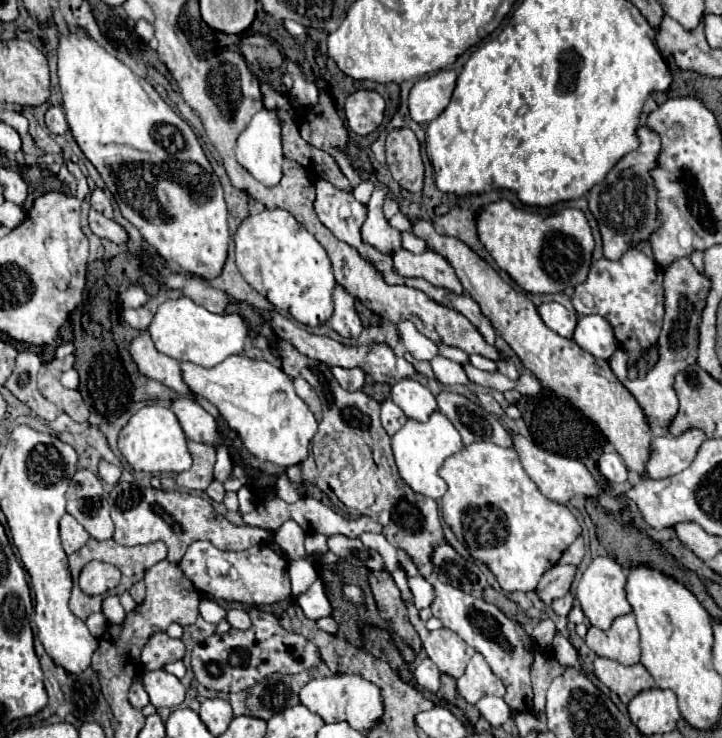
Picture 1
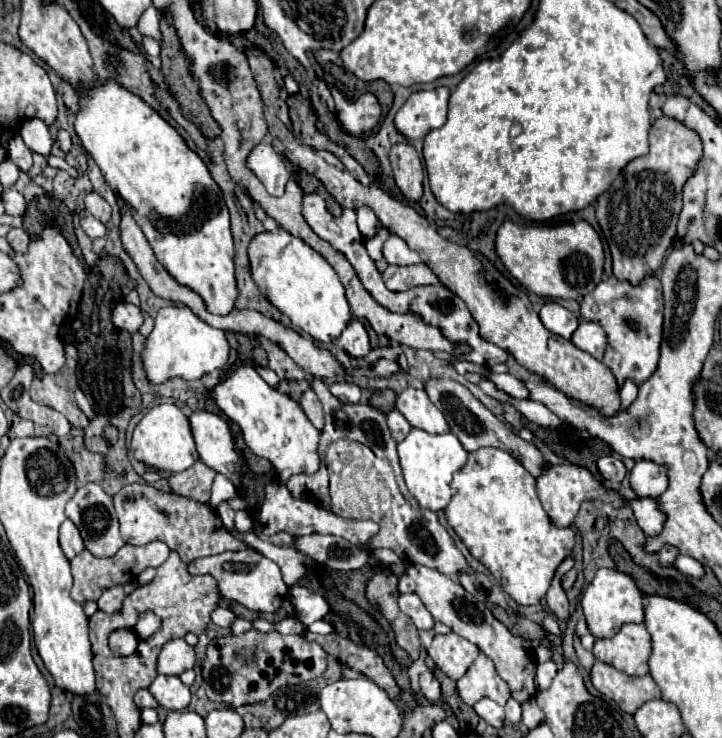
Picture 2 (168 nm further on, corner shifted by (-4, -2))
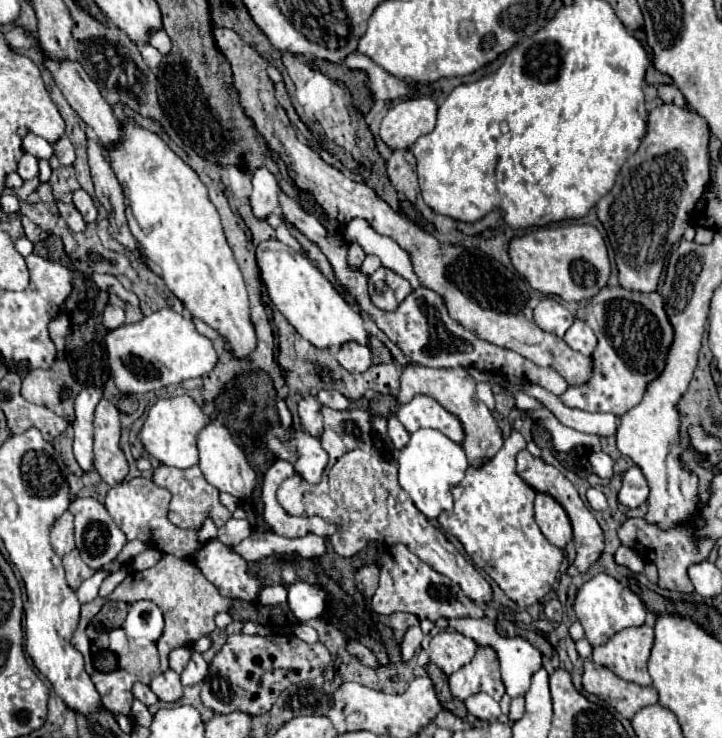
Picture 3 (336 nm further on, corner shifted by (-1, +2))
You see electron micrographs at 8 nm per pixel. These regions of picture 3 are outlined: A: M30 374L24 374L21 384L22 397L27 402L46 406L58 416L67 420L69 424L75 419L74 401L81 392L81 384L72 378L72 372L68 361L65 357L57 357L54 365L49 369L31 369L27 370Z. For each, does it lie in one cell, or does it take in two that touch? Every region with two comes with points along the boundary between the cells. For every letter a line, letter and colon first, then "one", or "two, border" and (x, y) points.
A: one

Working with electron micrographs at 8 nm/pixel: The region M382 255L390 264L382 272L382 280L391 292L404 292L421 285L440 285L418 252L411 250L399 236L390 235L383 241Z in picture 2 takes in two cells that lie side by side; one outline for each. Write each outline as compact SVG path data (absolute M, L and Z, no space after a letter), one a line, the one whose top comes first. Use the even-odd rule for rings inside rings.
M390 235L383 241L382 255L384 261L395 266L412 266L421 263L421 257L407 246L399 236Z
M422 261L412 266L390 265L382 272L382 280L391 292L404 292L421 285L440 285L437 276Z

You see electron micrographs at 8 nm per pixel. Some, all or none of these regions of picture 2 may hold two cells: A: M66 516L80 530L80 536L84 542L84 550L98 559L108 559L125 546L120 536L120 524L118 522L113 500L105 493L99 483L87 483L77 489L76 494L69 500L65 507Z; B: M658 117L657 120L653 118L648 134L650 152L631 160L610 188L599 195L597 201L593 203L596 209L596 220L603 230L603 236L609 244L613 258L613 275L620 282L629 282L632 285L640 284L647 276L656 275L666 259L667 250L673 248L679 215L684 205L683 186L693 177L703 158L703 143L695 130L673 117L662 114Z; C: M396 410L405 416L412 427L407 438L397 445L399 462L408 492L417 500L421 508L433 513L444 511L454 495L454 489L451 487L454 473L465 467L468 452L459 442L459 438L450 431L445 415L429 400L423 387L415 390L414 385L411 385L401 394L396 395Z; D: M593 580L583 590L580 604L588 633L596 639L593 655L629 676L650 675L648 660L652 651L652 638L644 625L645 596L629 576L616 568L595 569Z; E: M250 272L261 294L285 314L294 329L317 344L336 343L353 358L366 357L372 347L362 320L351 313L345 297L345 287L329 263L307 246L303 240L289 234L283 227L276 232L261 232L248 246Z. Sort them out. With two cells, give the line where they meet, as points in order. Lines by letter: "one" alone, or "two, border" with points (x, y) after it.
A: one
B: one
C: two, border (412, 428), (417, 427), (430, 433), (450, 431)
D: two, border (643, 623), (626, 622), (611, 637), (596, 639)
E: two, border (353, 316), (343, 329), (336, 341)

